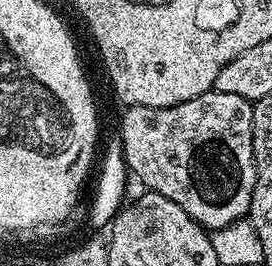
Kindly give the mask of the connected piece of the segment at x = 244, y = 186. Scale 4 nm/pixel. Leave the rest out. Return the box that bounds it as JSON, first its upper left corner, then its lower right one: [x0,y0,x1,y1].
[117,88,255,228]

